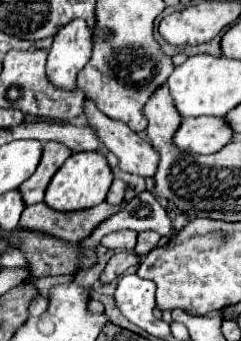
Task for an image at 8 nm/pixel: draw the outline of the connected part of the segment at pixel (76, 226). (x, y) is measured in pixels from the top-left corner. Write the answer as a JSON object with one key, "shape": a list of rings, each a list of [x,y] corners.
{"shape":[[[37,203],[31,207],[25,207],[19,231],[37,231],[49,237],[57,237],[67,243],[77,243],[91,235],[91,231],[109,215],[119,211],[121,207],[107,207],[107,203],[101,203],[87,211],[75,211],[75,213],[59,213],[51,211],[45,203]]]}

